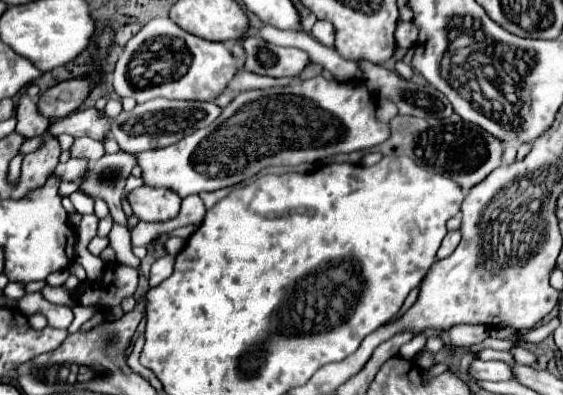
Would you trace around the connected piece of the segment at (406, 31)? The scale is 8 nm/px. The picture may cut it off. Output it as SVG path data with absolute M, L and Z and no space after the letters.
M400 21L396 29L396 45L398 47L412 47L418 39L418 27L414 21Z

